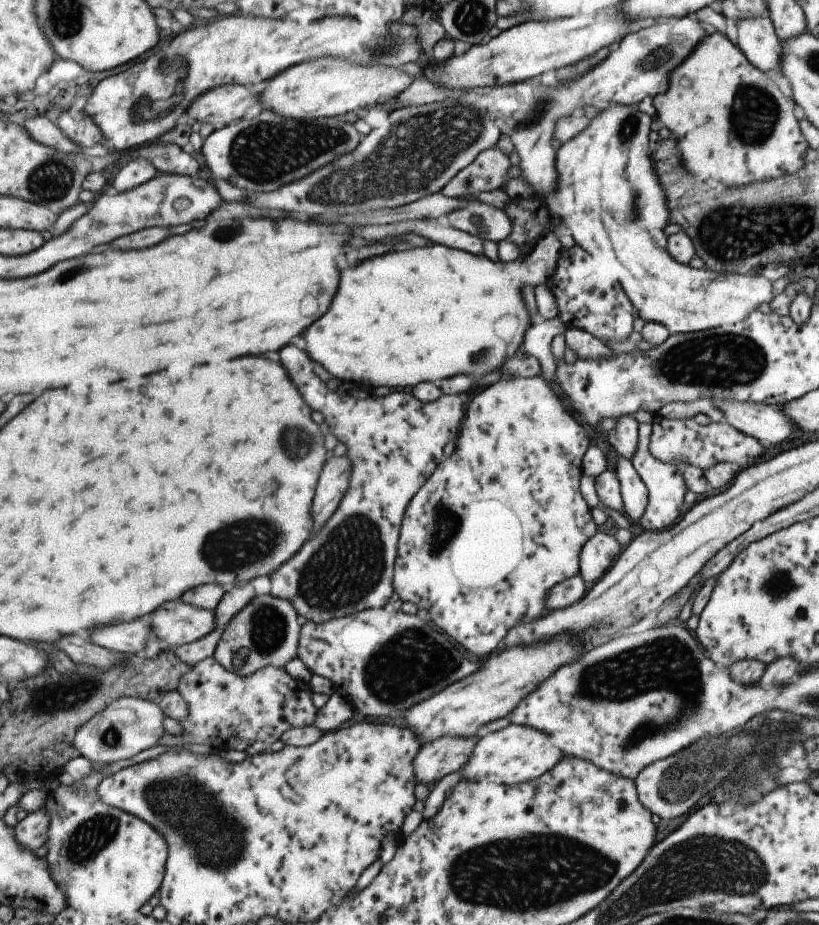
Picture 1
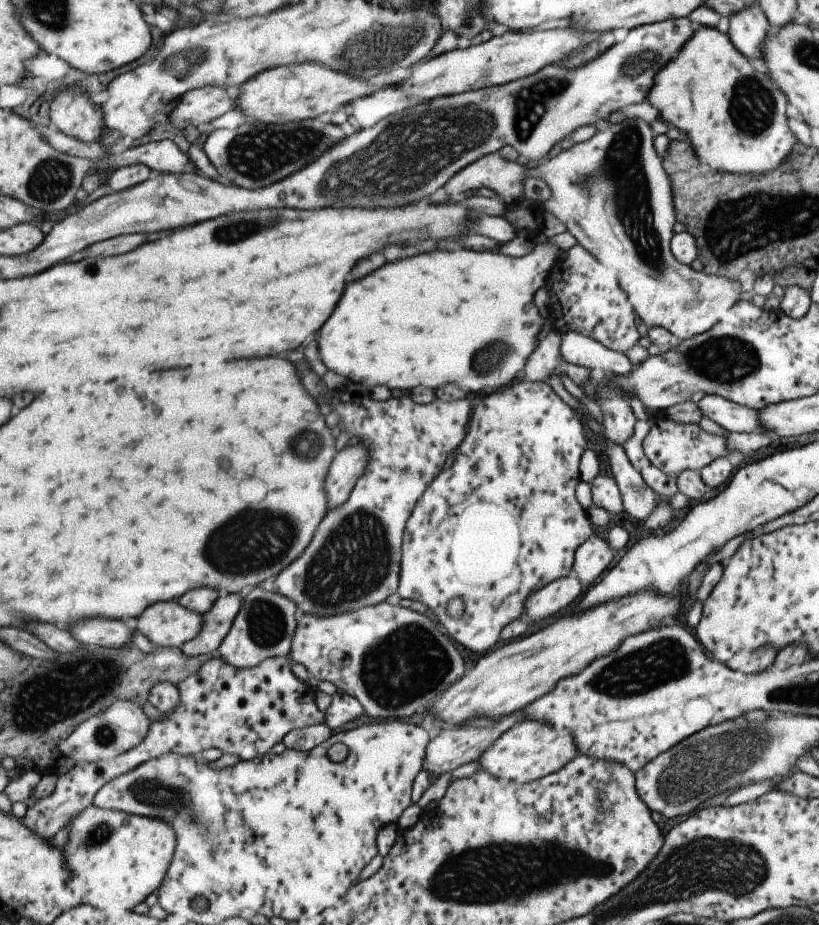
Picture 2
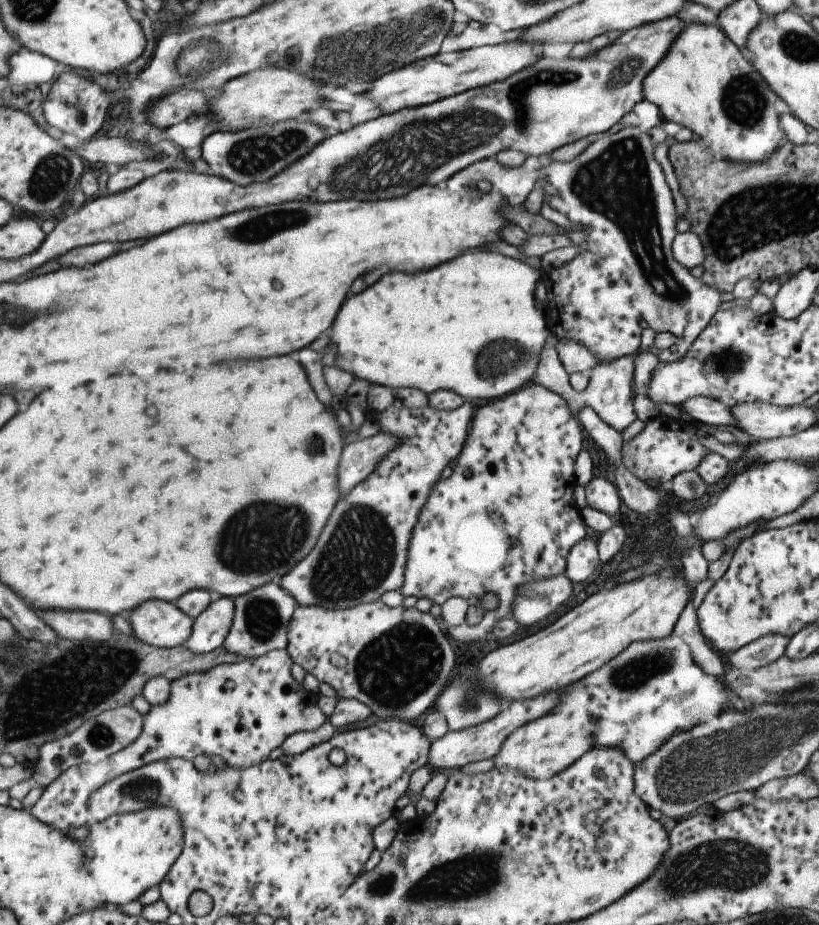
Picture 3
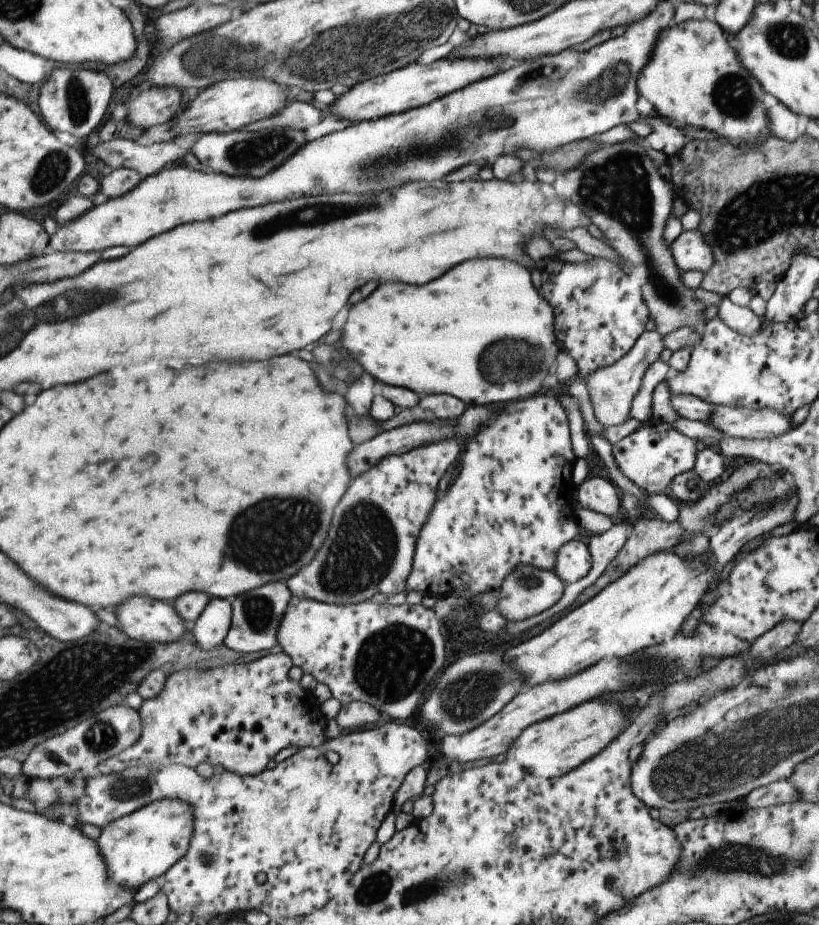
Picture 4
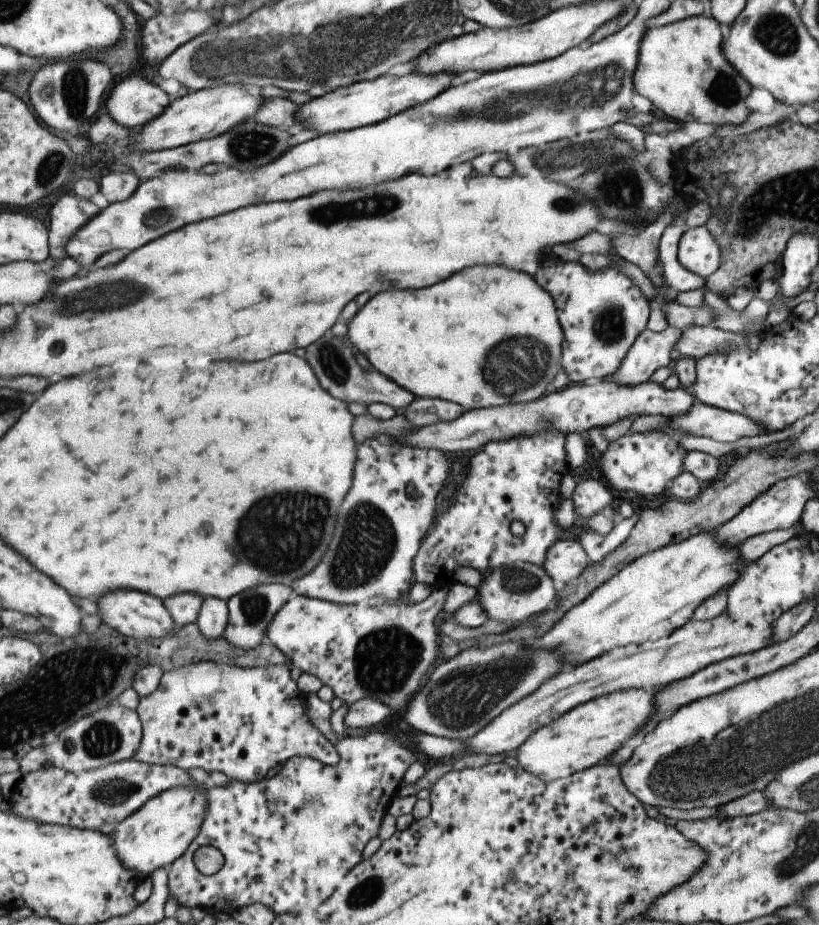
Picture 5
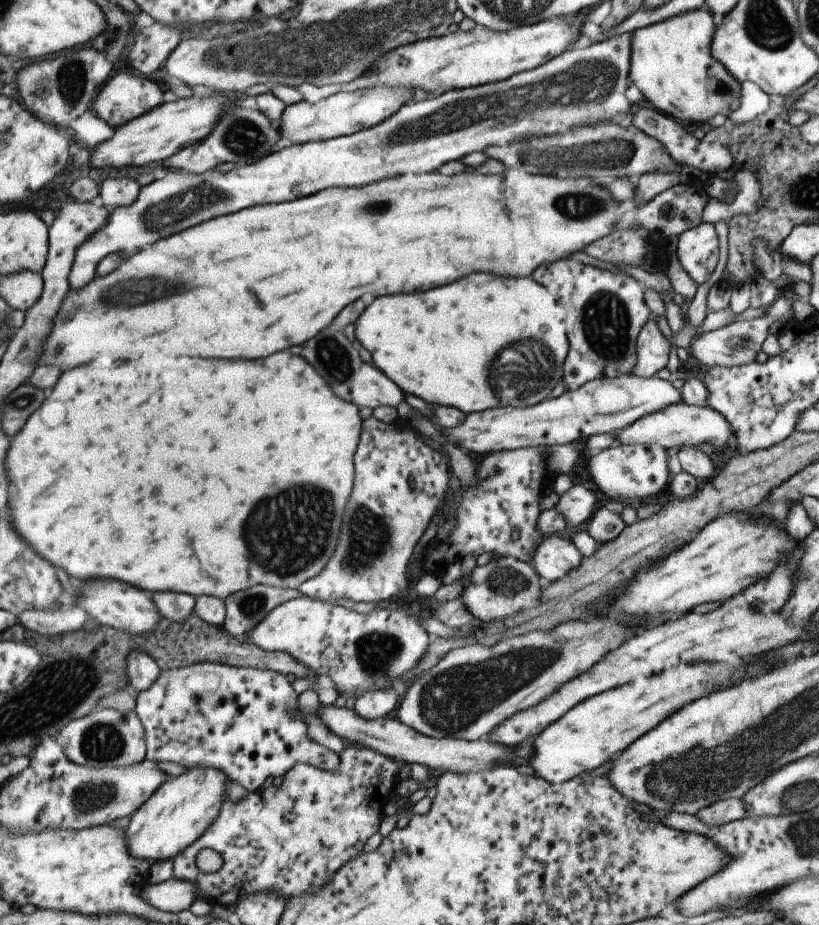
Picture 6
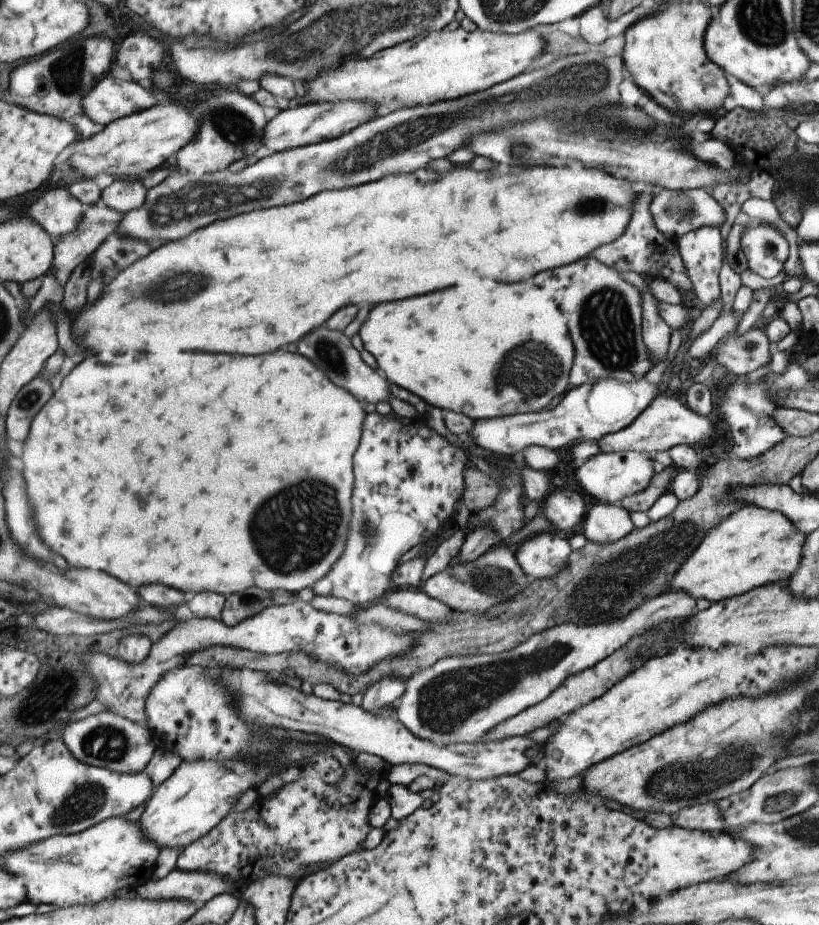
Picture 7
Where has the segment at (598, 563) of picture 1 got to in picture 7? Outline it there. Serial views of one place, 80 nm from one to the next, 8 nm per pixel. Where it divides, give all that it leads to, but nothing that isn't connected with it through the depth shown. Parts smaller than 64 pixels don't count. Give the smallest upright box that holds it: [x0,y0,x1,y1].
[513,531,571,578]

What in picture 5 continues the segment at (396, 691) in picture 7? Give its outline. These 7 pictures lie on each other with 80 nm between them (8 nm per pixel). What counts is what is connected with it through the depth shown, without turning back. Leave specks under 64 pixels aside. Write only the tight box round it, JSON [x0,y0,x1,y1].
[343,698,390,728]

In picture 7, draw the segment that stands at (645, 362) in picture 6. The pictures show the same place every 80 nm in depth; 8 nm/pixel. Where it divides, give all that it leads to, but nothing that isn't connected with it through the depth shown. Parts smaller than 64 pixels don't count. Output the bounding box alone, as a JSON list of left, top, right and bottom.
[619,273,670,367]

